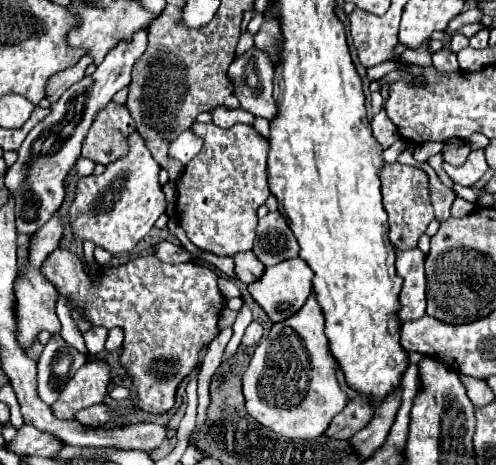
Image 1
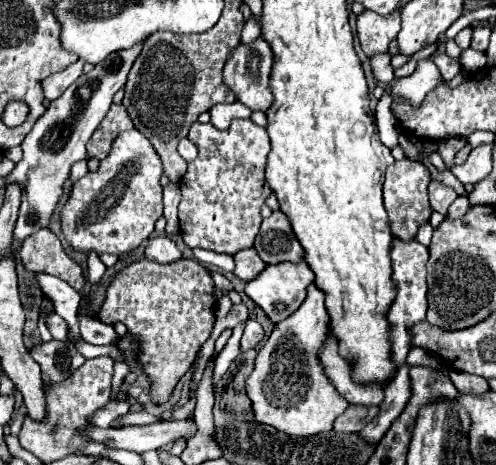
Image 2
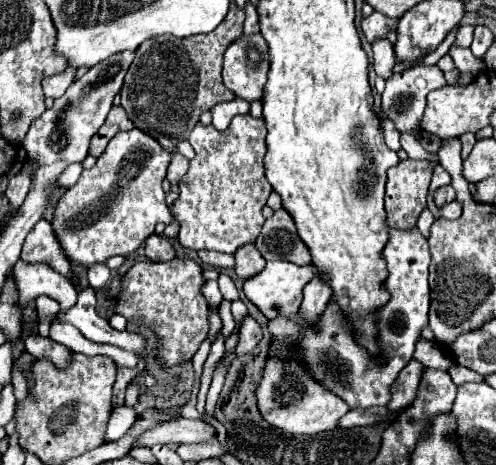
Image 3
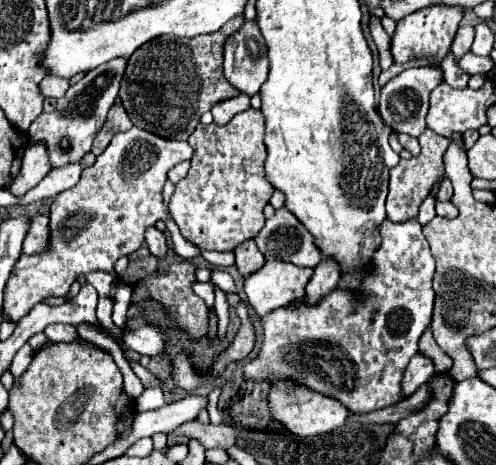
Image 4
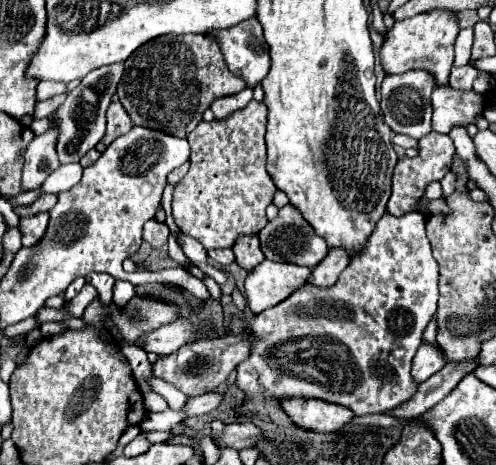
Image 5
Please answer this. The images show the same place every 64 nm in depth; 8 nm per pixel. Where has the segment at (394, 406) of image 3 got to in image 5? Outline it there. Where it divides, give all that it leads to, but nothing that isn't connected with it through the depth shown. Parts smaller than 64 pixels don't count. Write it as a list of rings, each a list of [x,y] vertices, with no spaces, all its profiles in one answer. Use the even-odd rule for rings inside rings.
[[[422,344],[412,360],[412,380],[416,384],[420,384],[420,382],[428,380],[434,372],[438,372],[444,364],[446,364],[446,358],[438,346]]]

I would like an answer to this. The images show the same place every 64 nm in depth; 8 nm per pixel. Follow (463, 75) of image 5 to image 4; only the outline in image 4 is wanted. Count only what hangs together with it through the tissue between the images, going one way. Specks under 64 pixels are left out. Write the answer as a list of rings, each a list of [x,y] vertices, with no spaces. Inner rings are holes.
[[[448,54],[448,56],[440,62],[440,68],[442,68],[442,72],[444,72],[444,82],[446,82],[448,86],[452,86],[452,88],[466,88],[466,86],[468,86],[470,76],[456,66],[454,54]]]

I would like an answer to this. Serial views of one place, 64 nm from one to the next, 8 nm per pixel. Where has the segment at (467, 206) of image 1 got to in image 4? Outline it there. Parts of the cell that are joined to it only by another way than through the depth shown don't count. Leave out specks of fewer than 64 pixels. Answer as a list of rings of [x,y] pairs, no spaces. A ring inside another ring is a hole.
[[[436,202],[436,214],[444,216],[444,218],[456,218],[458,208],[452,202]]]

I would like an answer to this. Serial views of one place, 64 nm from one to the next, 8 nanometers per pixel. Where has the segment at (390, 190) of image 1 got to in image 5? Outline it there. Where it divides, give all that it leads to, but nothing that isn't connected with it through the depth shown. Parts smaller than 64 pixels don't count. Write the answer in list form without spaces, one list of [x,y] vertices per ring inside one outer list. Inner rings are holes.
[[[430,132],[430,134],[422,136],[420,138],[420,152],[418,152],[418,156],[416,158],[400,158],[396,168],[394,168],[392,196],[388,200],[388,214],[404,216],[408,212],[416,212],[418,202],[422,200],[426,186],[430,182],[434,182],[434,180],[442,180],[450,172],[452,154],[454,154],[454,144],[452,144],[450,136],[438,134],[438,132]]]

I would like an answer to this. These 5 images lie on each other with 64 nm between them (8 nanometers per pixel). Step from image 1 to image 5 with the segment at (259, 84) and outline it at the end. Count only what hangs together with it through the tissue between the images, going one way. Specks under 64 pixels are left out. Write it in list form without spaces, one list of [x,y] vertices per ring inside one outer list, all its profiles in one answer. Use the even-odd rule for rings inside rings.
[[[256,18],[244,20],[238,26],[222,32],[212,32],[222,48],[228,70],[246,82],[246,88],[256,88],[270,70],[268,44]]]

